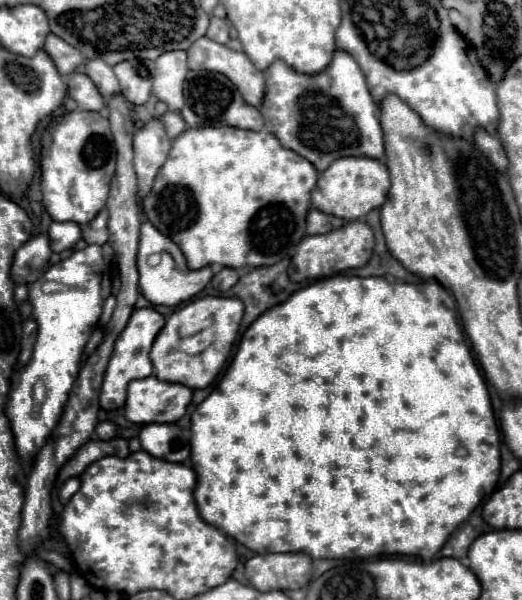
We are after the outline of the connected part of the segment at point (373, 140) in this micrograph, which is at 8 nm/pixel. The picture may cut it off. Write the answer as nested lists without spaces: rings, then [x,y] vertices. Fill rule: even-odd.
[[[336,49],[332,55],[330,65],[316,73],[316,75],[306,75],[298,73],[292,67],[288,67],[282,59],[276,59],[266,71],[266,99],[262,99],[262,117],[264,117],[264,127],[286,147],[308,159],[316,171],[324,171],[334,159],[338,157],[350,157],[350,155],[368,155],[374,159],[382,159],[382,129],[380,129],[380,119],[378,119],[378,105],[372,99],[364,73],[360,71],[358,63],[354,57],[342,49]]]

